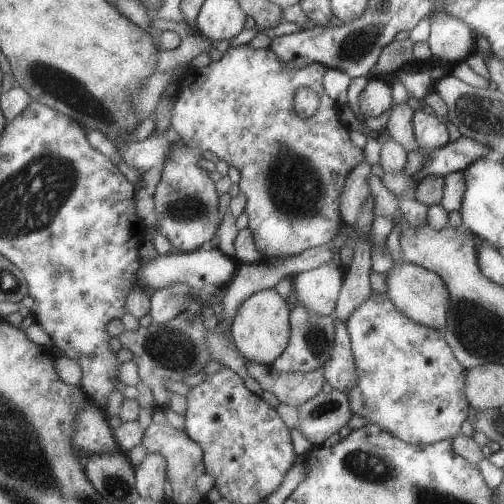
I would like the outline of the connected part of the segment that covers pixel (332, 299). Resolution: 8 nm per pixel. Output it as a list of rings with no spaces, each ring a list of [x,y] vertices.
[[[326,262],[326,264],[321,264],[314,270],[307,270],[295,275],[294,284],[297,302],[300,302],[304,308],[308,308],[312,314],[317,314],[318,316],[333,315],[345,273],[343,266],[338,266],[334,262]]]

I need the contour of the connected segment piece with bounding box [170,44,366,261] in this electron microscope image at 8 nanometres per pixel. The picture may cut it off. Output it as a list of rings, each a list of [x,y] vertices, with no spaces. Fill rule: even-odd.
[[[238,44],[238,46],[229,47],[218,62],[212,61],[208,66],[201,68],[191,66],[184,73],[182,80],[180,80],[179,95],[176,97],[174,108],[172,108],[171,128],[177,132],[178,138],[189,148],[194,148],[198,152],[211,150],[221,160],[225,160],[229,166],[234,166],[234,168],[240,170],[241,181],[239,182],[239,187],[241,193],[246,197],[245,211],[249,216],[249,229],[252,231],[254,244],[256,244],[256,248],[258,248],[258,252],[262,254],[264,260],[272,261],[273,259],[292,258],[292,256],[302,254],[305,250],[331,242],[336,234],[338,234],[338,227],[342,228],[345,225],[342,212],[340,212],[340,196],[342,196],[342,190],[346,186],[348,173],[357,164],[364,163],[366,159],[364,150],[352,143],[350,131],[340,121],[340,107],[337,102],[334,102],[326,94],[324,74],[328,72],[328,69],[323,64],[316,63],[304,66],[304,68],[299,68],[298,70],[290,70],[290,68],[286,68],[280,62],[280,59],[274,54],[273,49],[254,49],[250,44]],[[298,88],[310,88],[320,98],[320,106],[318,106],[318,110],[316,110],[316,114],[312,118],[304,120],[304,118],[300,118],[294,112],[294,94],[296,94]]]

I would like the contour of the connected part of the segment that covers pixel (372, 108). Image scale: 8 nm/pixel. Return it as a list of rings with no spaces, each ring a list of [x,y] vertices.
[[[370,78],[364,90],[360,93],[361,114],[366,118],[378,117],[392,106],[392,86],[384,80]]]

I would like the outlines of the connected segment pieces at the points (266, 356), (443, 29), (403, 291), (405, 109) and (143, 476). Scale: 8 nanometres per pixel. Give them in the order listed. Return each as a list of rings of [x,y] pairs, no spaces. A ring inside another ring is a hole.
[[[264,289],[248,296],[234,314],[231,332],[236,348],[247,360],[271,364],[286,350],[291,336],[290,307],[285,298],[272,289]]]
[[[435,11],[430,20],[431,31],[428,44],[434,58],[456,66],[477,52],[476,34],[466,22],[462,22],[452,14]]]
[[[404,261],[402,264],[393,264],[392,268],[386,271],[386,284],[388,284],[387,295],[404,316],[428,328],[444,330],[450,310],[450,292],[438,274]]]
[[[408,103],[396,104],[390,112],[390,118],[386,125],[386,131],[390,132],[392,139],[404,146],[408,153],[412,150],[422,149],[416,142],[413,131],[412,117],[414,113],[414,109]]]
[[[147,453],[146,458],[135,467],[135,485],[142,498],[152,498],[154,502],[165,502],[166,460],[162,454]]]

